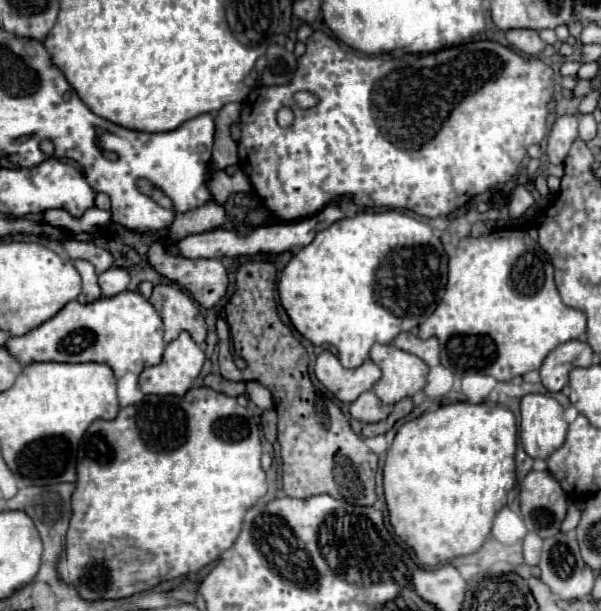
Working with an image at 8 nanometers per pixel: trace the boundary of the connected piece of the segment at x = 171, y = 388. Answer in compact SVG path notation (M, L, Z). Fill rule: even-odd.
M180 334L164 350L162 362L142 370L140 390L158 396L184 396L204 366L204 352L196 346L190 334Z

